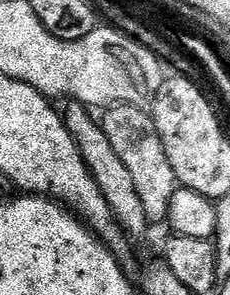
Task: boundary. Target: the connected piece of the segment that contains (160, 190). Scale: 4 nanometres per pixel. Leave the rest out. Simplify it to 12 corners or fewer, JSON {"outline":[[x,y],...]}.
{"outline":[[110,106],[100,119],[131,172],[150,223],[179,188],[148,109]]}

